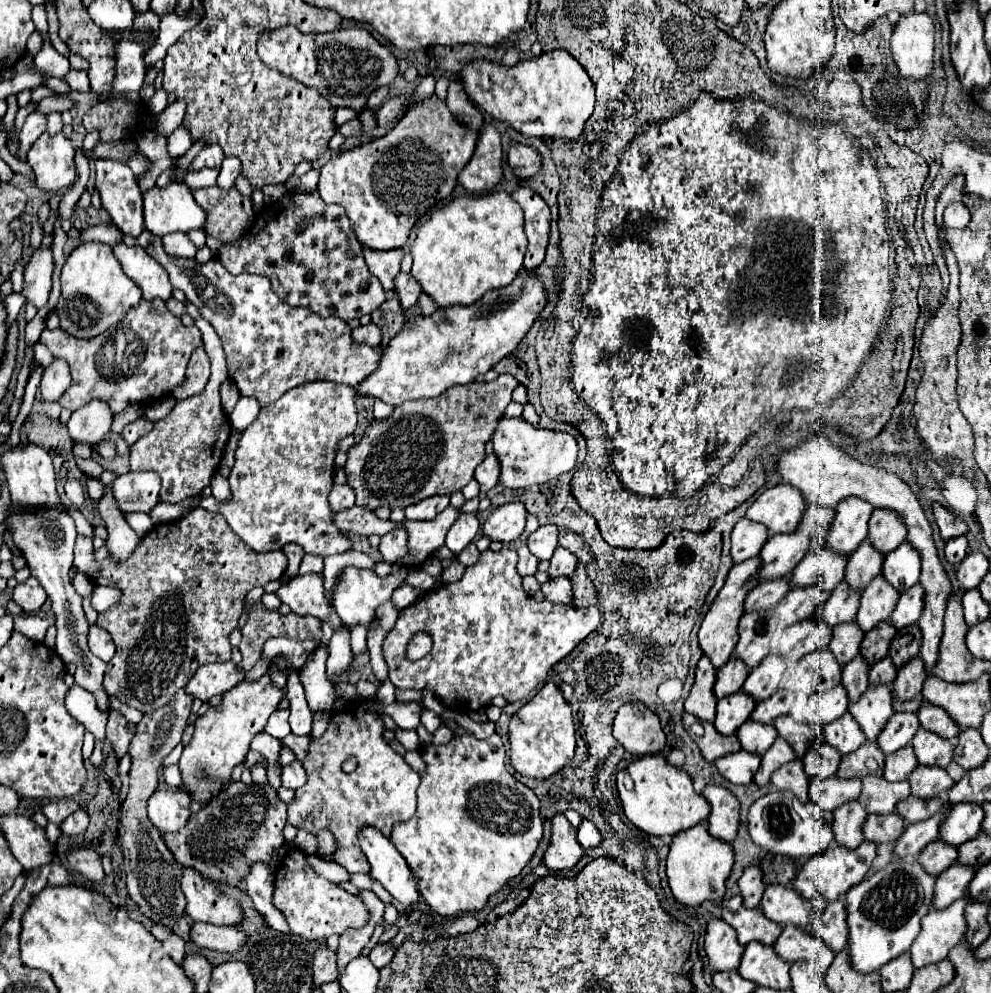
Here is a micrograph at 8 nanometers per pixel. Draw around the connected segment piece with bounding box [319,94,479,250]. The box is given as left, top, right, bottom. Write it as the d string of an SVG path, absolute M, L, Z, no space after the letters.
M433 94L431 98L425 98L423 102L413 104L405 116L397 122L397 126L385 134L383 138L377 138L369 144L363 144L359 148L347 150L335 158L331 158L329 164L321 168L321 178L319 178L319 194L321 198L331 204L341 204L347 210L347 216L351 220L351 228L355 230L359 242L367 248L373 250L393 250L393 248L403 248L411 228L415 222L431 210L437 202L445 200L455 184L457 184L457 174L461 168L471 160L471 154L475 152L479 138L479 130L469 130L461 122L455 120L455 116L449 112L445 100L437 98Z

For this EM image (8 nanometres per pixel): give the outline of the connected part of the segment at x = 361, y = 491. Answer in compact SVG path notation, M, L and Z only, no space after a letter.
M499 374L493 382L471 382L465 386L455 386L443 392L439 398L419 398L399 404L393 414L385 420L373 420L361 442L353 444L347 452L347 484L357 494L357 506L375 510L379 506L405 508L421 502L435 494L451 494L461 490L473 480L475 468L485 458L485 442L495 432L499 418L511 402L511 392L517 380L511 374Z

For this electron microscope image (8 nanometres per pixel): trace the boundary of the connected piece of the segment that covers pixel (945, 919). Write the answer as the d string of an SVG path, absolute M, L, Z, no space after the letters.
M959 900L945 910L929 910L929 914L923 916L921 932L911 946L915 968L945 960L949 950L961 942L967 930L967 922L963 918L965 904L965 900Z

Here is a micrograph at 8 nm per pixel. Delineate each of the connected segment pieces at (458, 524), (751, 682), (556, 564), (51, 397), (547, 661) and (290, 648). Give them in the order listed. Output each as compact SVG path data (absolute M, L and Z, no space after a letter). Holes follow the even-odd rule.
M459 512L459 518L453 522L451 530L447 532L447 542L445 546L449 550L453 550L455 554L459 554L467 544L471 544L479 532L479 520L475 514L467 514L467 512Z
M769 654L757 668L749 672L741 690L749 694L755 702L761 702L777 692L777 684L783 672L785 672L785 662L779 656Z
M557 546L553 558L551 558L551 566L549 566L549 578L559 578L559 576L567 576L571 578L573 572L577 570L577 556L573 552L569 552L563 546Z
M55 358L51 366L45 368L41 378L41 394L45 402L59 402L67 388L71 386L71 374L65 360Z
M503 548L503 550L499 550L499 552L485 550L485 552L481 554L479 562L477 562L475 566L469 566L469 568L465 570L465 576L463 576L459 582L455 582L455 584L441 584L437 590L431 590L431 592L423 594L423 596L419 598L419 602L415 602L413 606L409 606L409 608L405 608L405 610L399 612L399 618L397 618L393 630L389 630L387 636L385 636L385 642L383 642L383 656L385 656L385 652L387 652L385 662L389 664L389 678L391 678L393 686L397 686L397 688L415 688L415 690L431 688L431 690L435 692L435 696L437 696L449 710L473 712L473 710L481 710L481 708L489 706L491 700L493 700L495 696L499 696L499 694L501 694L507 702L515 702L515 700L525 698L537 684L545 682L547 672L553 668L553 664L557 664L559 660L563 660L581 640L585 640L591 632L595 632L599 624L601 624L601 612L599 612L595 606L575 608L575 606L557 606L557 604L549 604L549 602L535 602L535 600L533 600L529 594L525 594L523 588L521 588L521 576L519 576L519 572L517 572L517 552L511 550L511 548ZM419 630L427 630L429 634L433 634L433 638L435 638L435 648L433 648L423 660L419 660L419 662L409 662L409 660L405 660L405 646L407 646L407 642L411 640L411 636L417 634Z
M287 637L271 638L263 647L262 658L273 661L280 653L286 657L291 666L300 669L309 654L320 644L320 640L293 641Z

